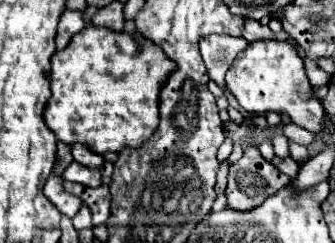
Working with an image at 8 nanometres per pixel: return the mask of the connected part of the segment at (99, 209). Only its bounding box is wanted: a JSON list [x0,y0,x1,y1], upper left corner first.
[65,181,111,225]

